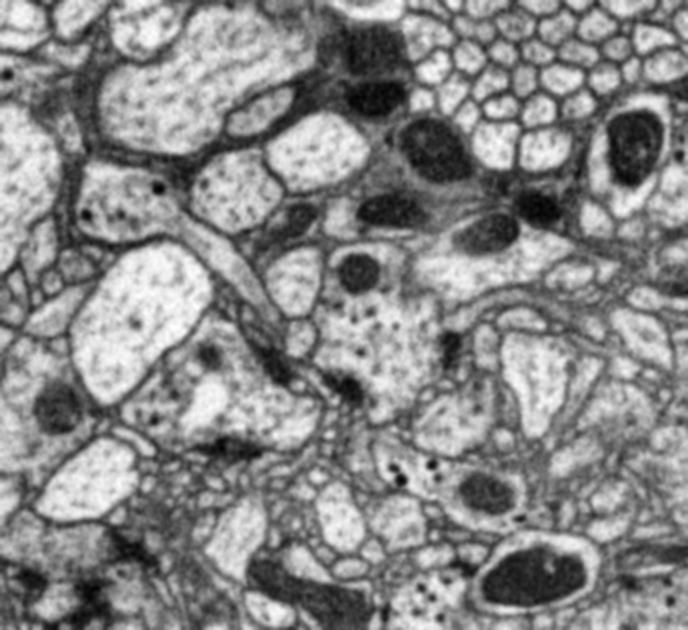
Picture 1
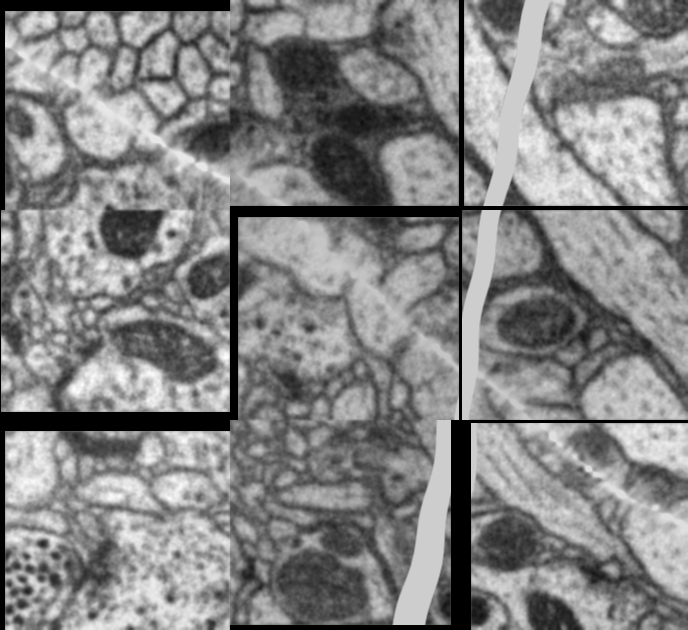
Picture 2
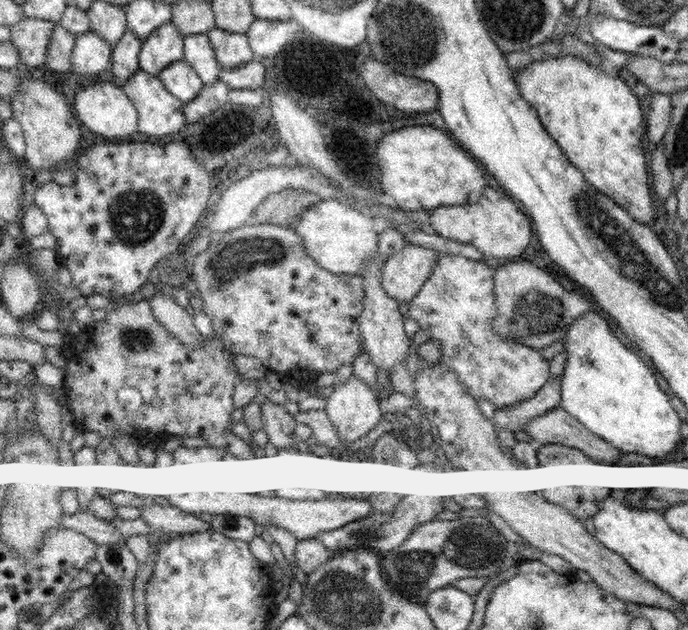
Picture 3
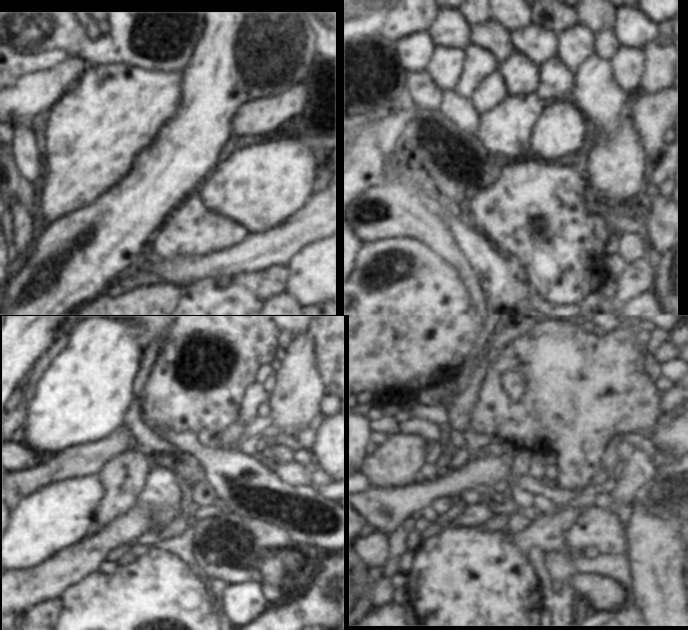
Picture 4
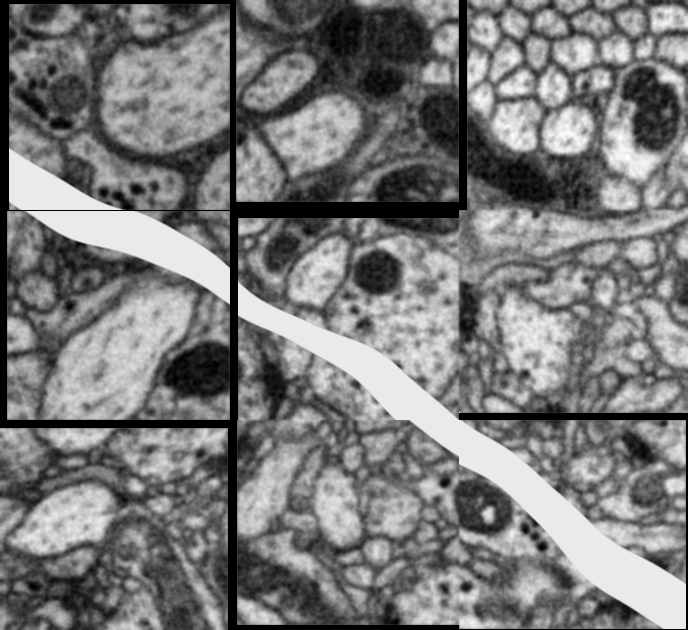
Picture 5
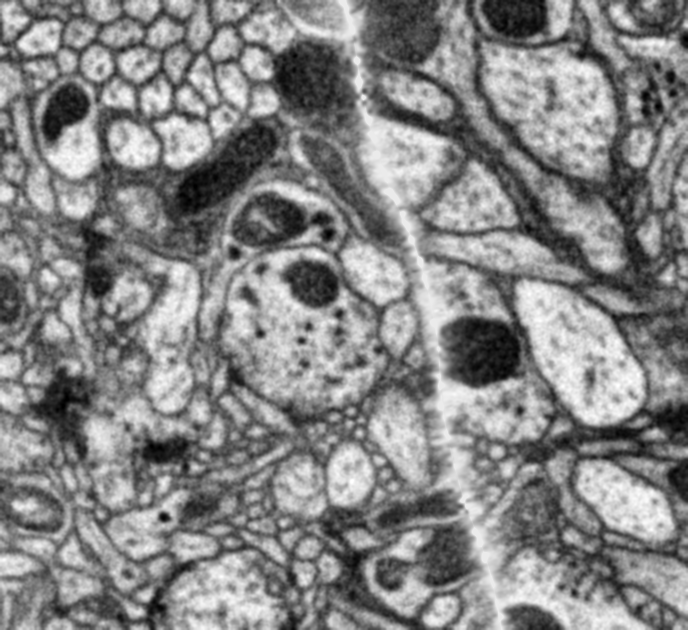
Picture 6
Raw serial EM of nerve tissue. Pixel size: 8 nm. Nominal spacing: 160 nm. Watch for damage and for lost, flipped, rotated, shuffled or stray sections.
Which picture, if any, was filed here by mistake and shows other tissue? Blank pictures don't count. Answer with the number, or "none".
none

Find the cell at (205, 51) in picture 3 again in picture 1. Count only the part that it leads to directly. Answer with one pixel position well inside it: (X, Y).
(493, 80)

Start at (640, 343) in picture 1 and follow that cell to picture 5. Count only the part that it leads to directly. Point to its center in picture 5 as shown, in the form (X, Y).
(679, 348)

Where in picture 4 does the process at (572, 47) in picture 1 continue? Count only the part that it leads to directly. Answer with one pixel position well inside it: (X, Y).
(549, 14)

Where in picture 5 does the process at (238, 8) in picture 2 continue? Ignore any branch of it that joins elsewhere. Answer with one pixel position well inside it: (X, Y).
(482, 31)

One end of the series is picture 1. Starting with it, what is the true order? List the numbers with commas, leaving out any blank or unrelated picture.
1, 5, 6, 4, 3, 2

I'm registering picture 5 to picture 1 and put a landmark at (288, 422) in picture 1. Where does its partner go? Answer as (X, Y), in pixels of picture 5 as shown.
(287, 429)

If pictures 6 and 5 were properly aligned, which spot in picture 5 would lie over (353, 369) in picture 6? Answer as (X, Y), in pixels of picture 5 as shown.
(336, 383)

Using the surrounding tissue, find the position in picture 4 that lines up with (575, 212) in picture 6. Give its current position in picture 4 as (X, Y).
(101, 231)

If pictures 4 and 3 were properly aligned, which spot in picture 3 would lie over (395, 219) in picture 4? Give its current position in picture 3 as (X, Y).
(281, 209)

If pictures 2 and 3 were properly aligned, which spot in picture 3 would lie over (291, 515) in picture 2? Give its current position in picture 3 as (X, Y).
(308, 533)

